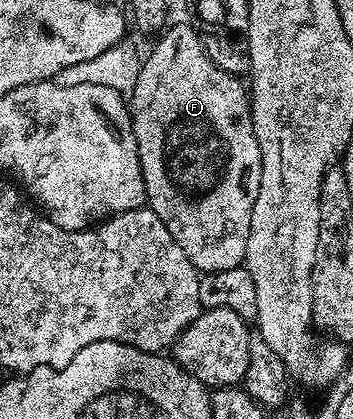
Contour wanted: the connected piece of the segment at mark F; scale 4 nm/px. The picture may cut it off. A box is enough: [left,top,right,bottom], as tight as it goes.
[132,23,260,273]

